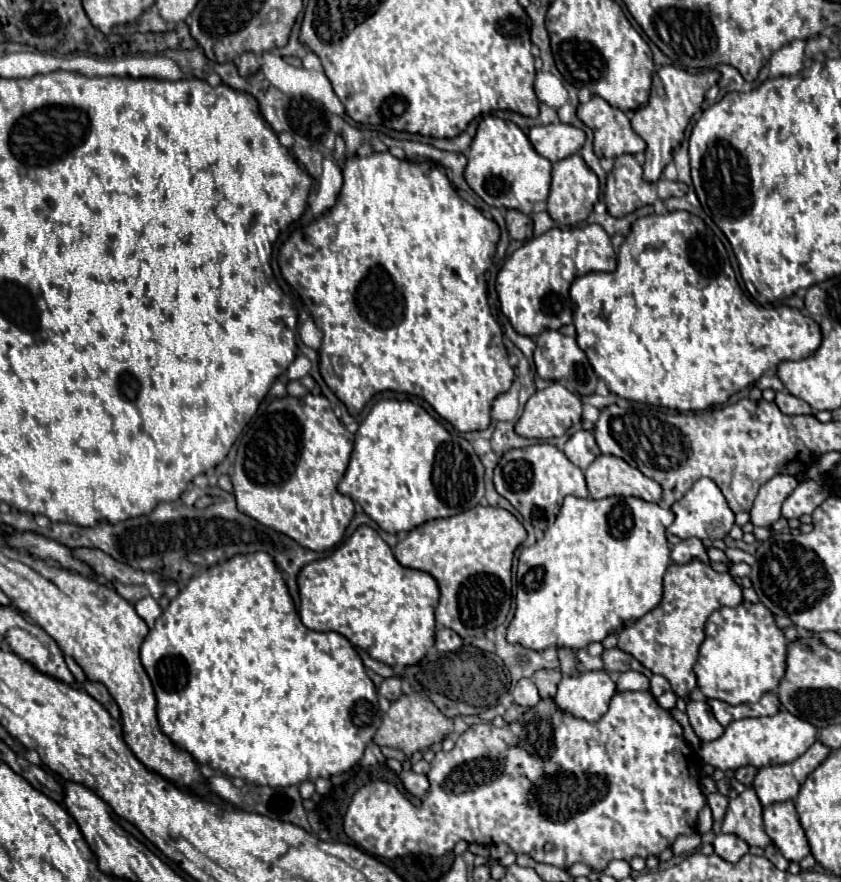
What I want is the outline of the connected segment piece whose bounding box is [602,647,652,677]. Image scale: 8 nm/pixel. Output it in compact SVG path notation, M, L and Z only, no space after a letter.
M614 647L614 649L604 649L602 653L602 661L604 661L604 669L610 673L622 673L622 671L640 671L646 677L650 677L652 673L640 663L636 661L632 655L624 653L622 649Z

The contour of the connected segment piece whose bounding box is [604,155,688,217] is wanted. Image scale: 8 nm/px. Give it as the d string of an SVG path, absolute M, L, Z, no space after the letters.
M620 155L616 157L614 161L614 169L612 173L608 173L608 183L606 183L606 193L604 193L604 199L606 199L606 207L608 207L608 213L614 215L614 217L624 217L632 211L636 211L638 207L642 207L644 203L652 204L656 199L668 199L668 197L682 197L686 195L688 187L684 183L678 183L678 181L668 181L664 177L658 179L658 183L650 183L643 179L642 165L634 159L634 155Z

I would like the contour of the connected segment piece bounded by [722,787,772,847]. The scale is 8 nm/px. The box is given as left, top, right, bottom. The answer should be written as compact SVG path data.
M752 787L740 793L738 797L730 799L730 805L722 823L722 831L738 835L748 845L768 847L772 843L764 831L762 805Z

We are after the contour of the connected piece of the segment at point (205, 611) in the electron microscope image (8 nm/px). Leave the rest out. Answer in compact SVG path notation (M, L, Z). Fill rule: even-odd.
M262 551L234 555L232 559L220 565L214 565L204 573L200 573L198 577L190 579L184 585L184 589L180 589L180 593L170 601L168 609L156 619L156 625L146 635L140 647L140 659L156 691L158 721L160 721L162 733L176 747L190 753L198 763L208 765L226 777L240 777L246 783L268 785L268 787L288 787L288 785L300 785L304 781L316 781L320 777L328 779L332 775L346 773L362 759L364 747L372 741L376 729L380 727L382 711L378 707L376 687L366 675L362 659L352 647L352 643L340 633L334 633L334 631L318 633L302 625L282 573L278 571L274 559Z

